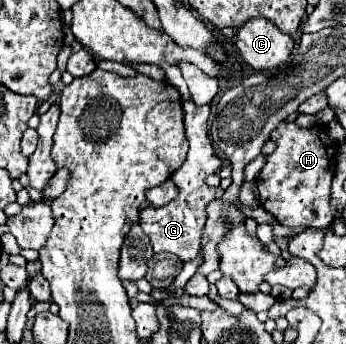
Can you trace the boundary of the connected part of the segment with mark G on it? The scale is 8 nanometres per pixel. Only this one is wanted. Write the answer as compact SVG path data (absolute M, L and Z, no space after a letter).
M191 98L183 100L183 114L185 114L185 130L189 140L189 154L183 166L173 174L179 194L161 208L147 206L139 212L139 224L145 230L145 234L151 240L153 252L171 252L179 256L183 262L193 260L201 248L201 234L205 226L205 208L215 196L215 188L205 184L205 178L209 174L215 174L221 168L221 160L215 156L211 138L209 138L209 114L211 106L197 106Z

